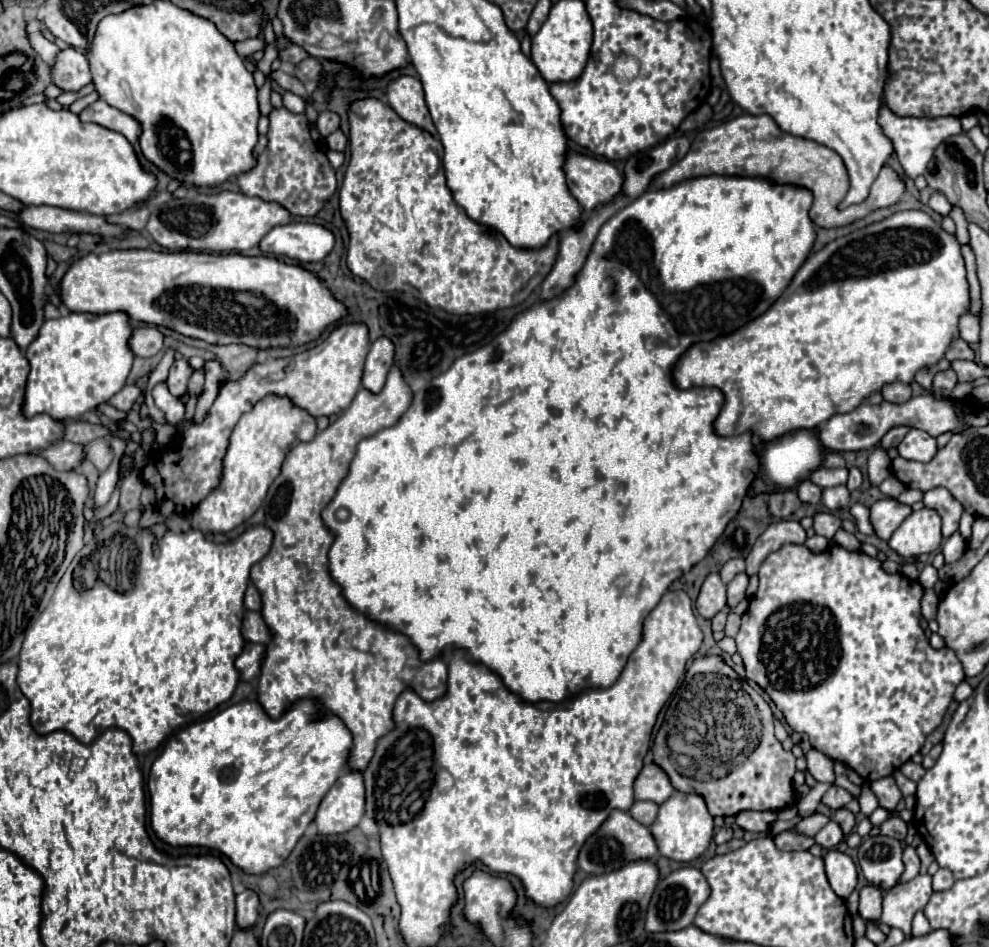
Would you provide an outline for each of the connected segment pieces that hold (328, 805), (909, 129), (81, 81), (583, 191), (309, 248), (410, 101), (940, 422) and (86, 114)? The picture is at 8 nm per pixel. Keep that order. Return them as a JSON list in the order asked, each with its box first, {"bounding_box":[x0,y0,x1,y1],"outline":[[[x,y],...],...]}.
[{"bounding_box":[316,768,364,834],"outline":[[[348,768],[324,796],[316,826],[320,834],[342,834],[352,830],[364,816],[364,782],[358,770]]]},{"bounding_box":[878,104,962,178],"outline":[[[886,104],[880,106],[878,124],[884,130],[884,134],[892,140],[894,152],[896,152],[896,156],[898,156],[898,160],[900,160],[900,164],[902,164],[902,168],[904,168],[908,178],[916,178],[926,170],[926,166],[928,166],[936,146],[940,146],[940,142],[944,142],[946,138],[962,132],[962,124],[960,124],[958,116],[940,116],[940,118],[898,116]]]},{"bounding_box":[50,48,92,92],"outline":[[[64,48],[56,54],[54,66],[50,68],[52,82],[64,92],[78,92],[92,82],[88,58],[76,48]]]},{"bounding_box":[564,150,624,212],"outline":[[[574,150],[566,152],[564,174],[570,194],[586,212],[612,200],[624,182],[614,164]]]},{"bounding_box":[260,222,334,262],"outline":[[[292,222],[272,228],[260,242],[268,254],[288,256],[298,262],[320,262],[334,248],[334,234],[312,222]]]},{"bounding_box":[386,76,436,136],"outline":[[[398,76],[386,86],[386,96],[388,96],[388,104],[398,112],[400,118],[436,136],[436,128],[430,118],[430,112],[424,100],[424,90],[418,78]]]},{"bounding_box":[820,394,970,452],"outline":[[[922,394],[916,398],[910,398],[904,404],[890,404],[882,402],[878,406],[872,406],[868,402],[860,404],[856,410],[848,414],[834,414],[828,422],[820,426],[820,442],[836,452],[858,452],[858,450],[874,450],[876,444],[884,438],[884,434],[896,426],[910,426],[928,432],[932,438],[938,438],[944,432],[964,432],[970,428],[968,422],[960,420],[954,408],[954,400],[940,400],[934,394]]]},{"bounding_box":[80,98,140,144],"outline":[[[98,98],[94,104],[86,106],[82,112],[80,112],[80,120],[82,122],[94,122],[94,124],[100,124],[108,130],[114,130],[114,132],[120,132],[124,134],[132,144],[136,144],[136,140],[140,138],[140,122],[130,116],[130,114],[124,114],[120,110],[116,110],[114,106],[106,104],[102,98]]]}]

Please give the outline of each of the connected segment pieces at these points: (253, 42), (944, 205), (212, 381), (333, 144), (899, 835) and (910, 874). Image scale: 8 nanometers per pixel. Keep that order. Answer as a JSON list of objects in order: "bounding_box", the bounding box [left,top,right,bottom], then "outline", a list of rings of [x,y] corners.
[{"bounding_box":[234,38,266,58],"outline":[[[248,38],[248,40],[244,40],[244,42],[236,42],[234,46],[236,46],[236,52],[238,52],[242,58],[246,58],[246,56],[250,56],[250,54],[254,54],[254,52],[264,51],[266,42],[262,38]]]},{"bounding_box":[928,192,950,216],"outline":[[[934,192],[934,194],[930,196],[930,200],[928,200],[928,206],[930,206],[932,210],[940,212],[942,216],[946,216],[946,214],[950,212],[950,202],[946,200],[946,196],[944,196],[942,192]]]},{"bounding_box":[192,360,226,424],"outline":[[[206,360],[204,362],[204,376],[206,376],[206,384],[204,384],[204,392],[200,394],[198,404],[196,404],[196,412],[194,412],[194,418],[192,418],[194,424],[198,424],[200,420],[206,418],[208,408],[212,406],[212,402],[216,400],[216,396],[220,392],[220,386],[226,382],[222,366],[220,366],[218,360]]]},{"bounding_box":[326,130,346,150],"outline":[[[336,130],[336,132],[332,132],[328,138],[326,138],[326,142],[328,142],[328,148],[330,150],[344,150],[346,148],[346,136],[342,134],[342,130]]]},{"bounding_box":[880,816,906,842],"outline":[[[890,816],[880,828],[882,828],[880,834],[884,834],[884,836],[896,838],[900,842],[906,838],[906,822],[902,818],[898,818],[898,816]]]},{"bounding_box":[900,846,920,884],"outline":[[[906,846],[904,848],[902,862],[904,862],[904,872],[900,876],[900,884],[912,880],[918,874],[918,870],[920,870],[920,858],[918,858],[918,854],[916,854],[916,850],[912,846]]]}]

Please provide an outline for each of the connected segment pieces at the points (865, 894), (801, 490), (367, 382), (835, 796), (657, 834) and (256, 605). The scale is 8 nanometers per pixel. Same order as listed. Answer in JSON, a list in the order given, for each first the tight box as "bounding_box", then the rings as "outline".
[{"bounding_box":[860,886,882,920],"outline":[[[876,886],[860,890],[860,916],[864,920],[878,920],[882,914],[882,892]]]},{"bounding_box":[798,480,822,504],"outline":[[[804,480],[800,486],[798,486],[798,496],[802,502],[806,504],[818,504],[820,498],[822,498],[822,488],[816,486],[814,482],[810,480]]]},{"bounding_box":[362,336,394,392],"outline":[[[380,336],[378,340],[370,344],[370,352],[366,356],[366,366],[362,376],[362,386],[366,390],[380,392],[392,364],[394,364],[394,344],[390,338]]]},{"bounding_box":[822,786,852,810],"outline":[[[830,786],[828,788],[828,792],[824,794],[824,798],[822,798],[822,802],[830,808],[830,810],[838,810],[838,808],[842,808],[844,804],[848,804],[852,800],[852,796],[844,790],[844,788],[840,788],[840,786]]]},{"bounding_box":[650,792,714,862],"outline":[[[674,792],[664,804],[660,804],[656,822],[650,826],[650,832],[662,856],[676,862],[690,862],[710,846],[710,840],[714,836],[714,820],[698,794]]]},{"bounding_box":[244,584,262,612],"outline":[[[250,584],[250,586],[248,586],[244,602],[246,602],[246,608],[248,608],[248,610],[256,610],[256,612],[258,612],[258,610],[262,610],[262,598],[260,598],[260,592],[256,590],[256,586],[254,586],[254,584]]]}]

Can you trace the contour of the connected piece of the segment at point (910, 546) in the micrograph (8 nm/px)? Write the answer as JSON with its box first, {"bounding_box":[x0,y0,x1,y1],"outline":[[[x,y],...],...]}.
{"bounding_box":[888,508,940,558],"outline":[[[930,508],[912,512],[888,540],[888,546],[902,558],[916,558],[924,552],[934,552],[940,544],[940,516]]]}

